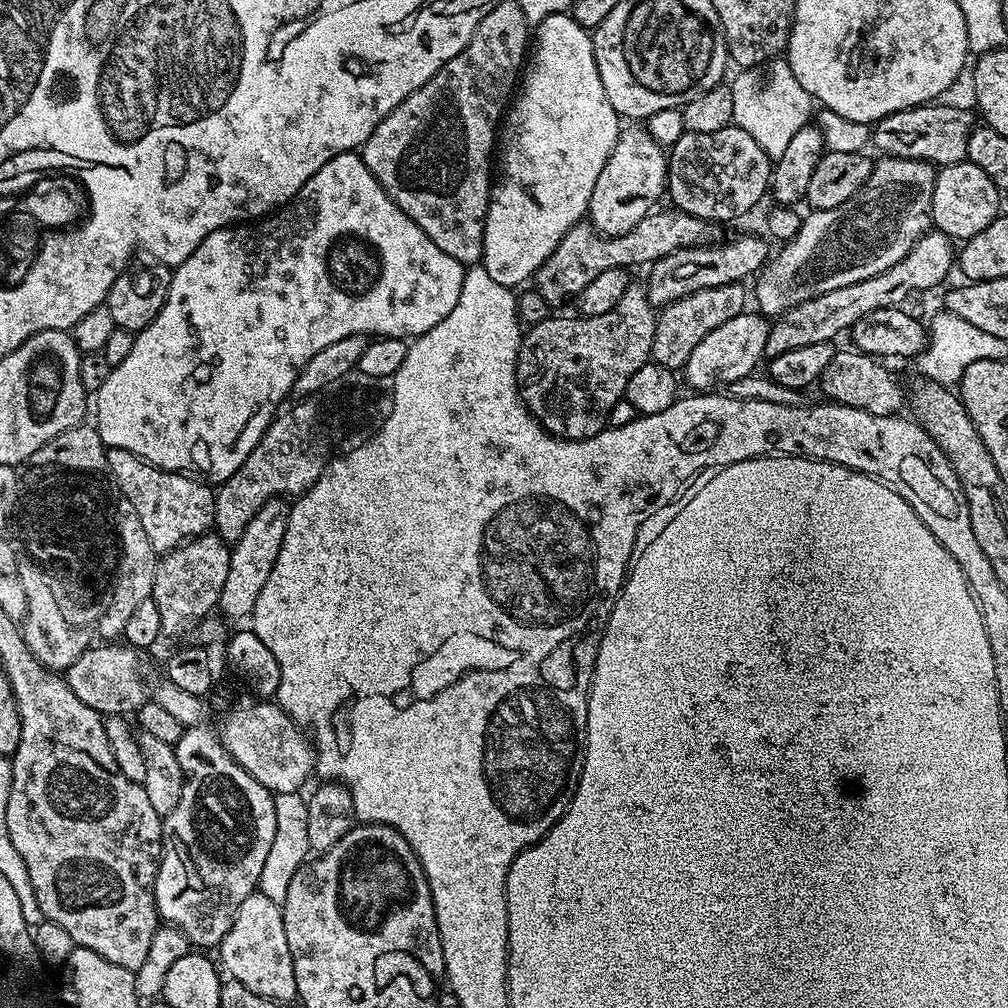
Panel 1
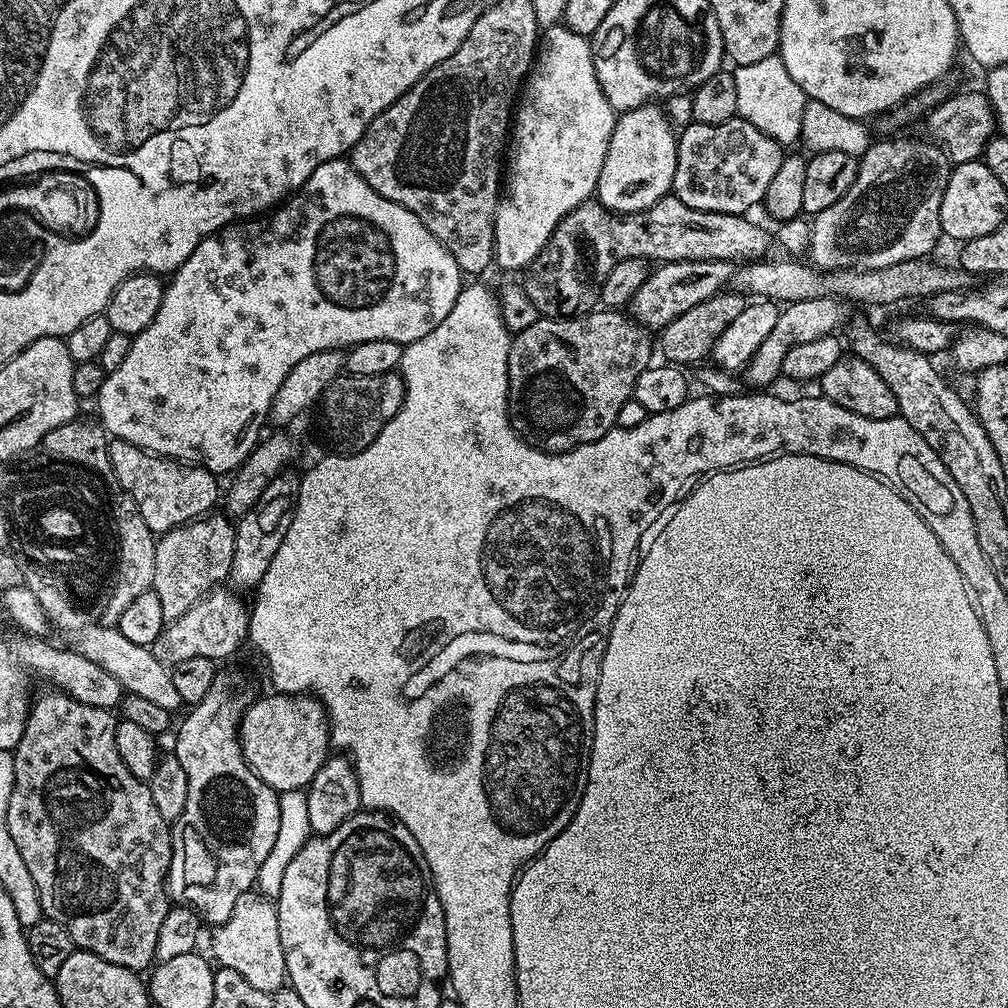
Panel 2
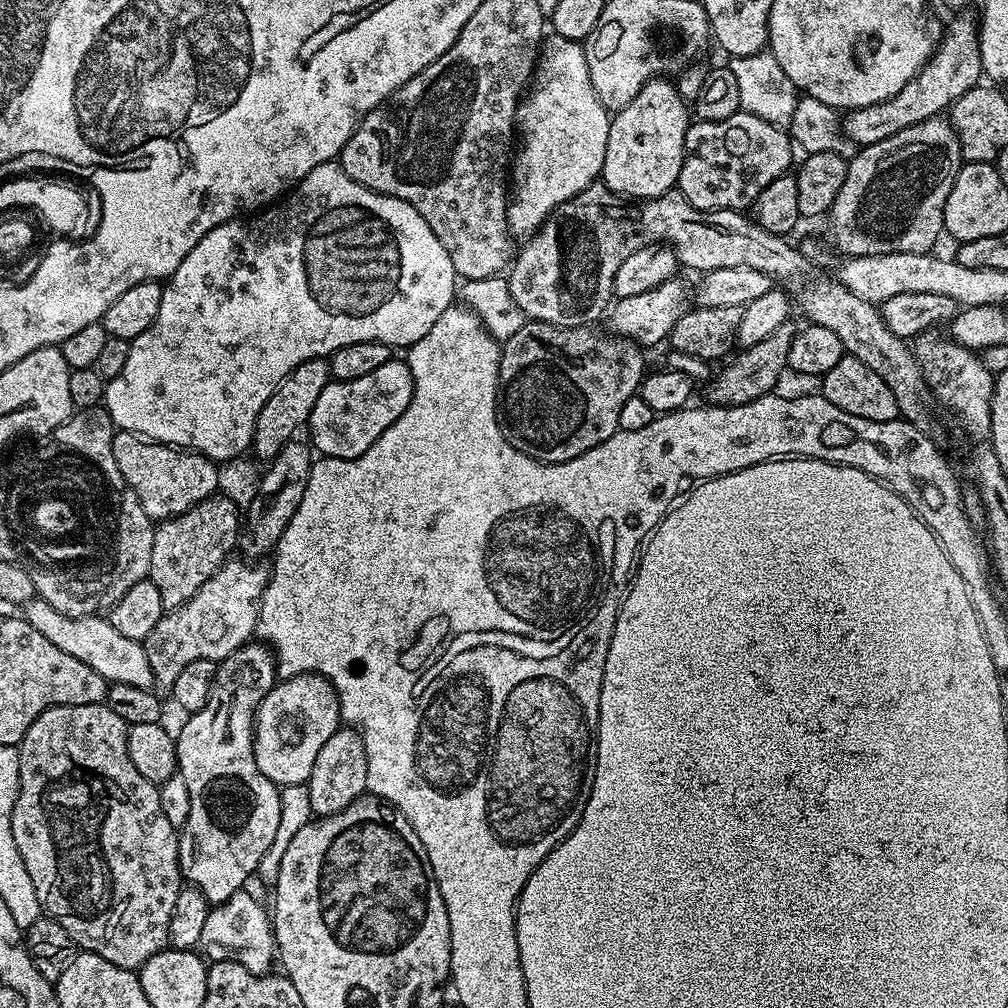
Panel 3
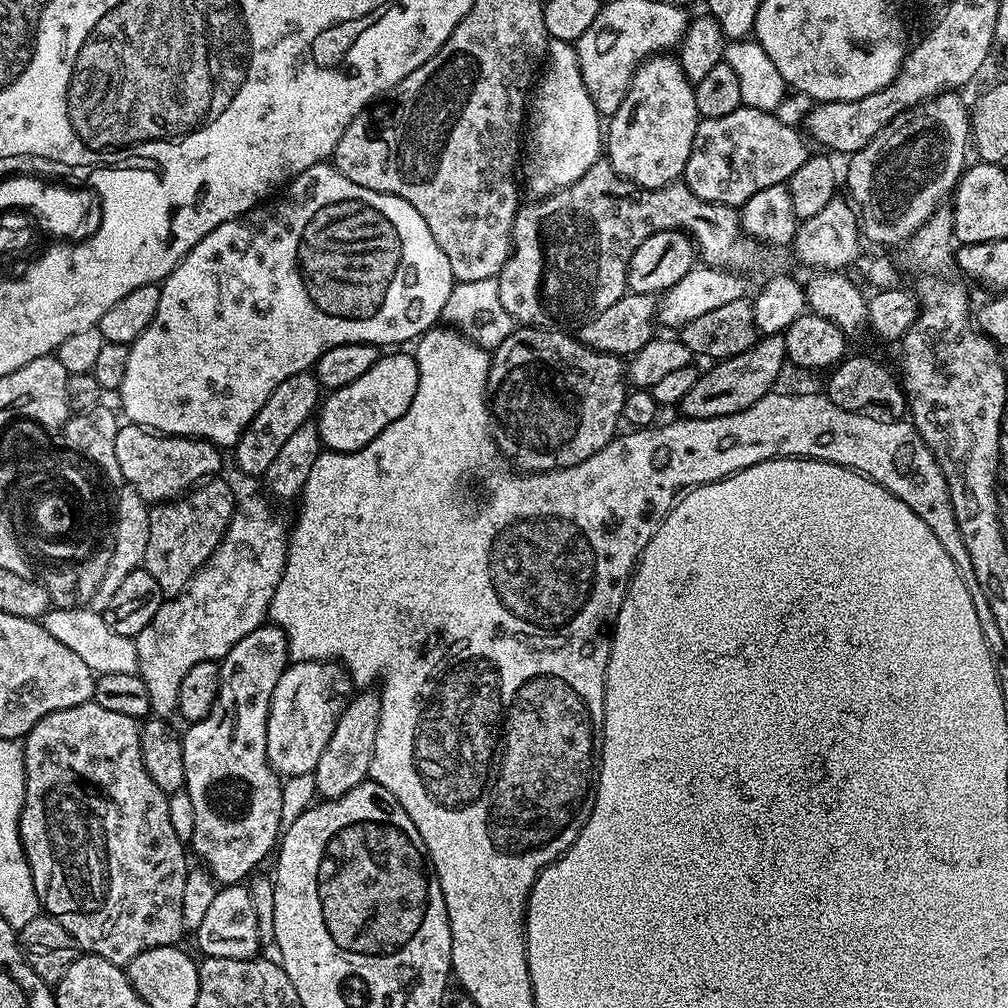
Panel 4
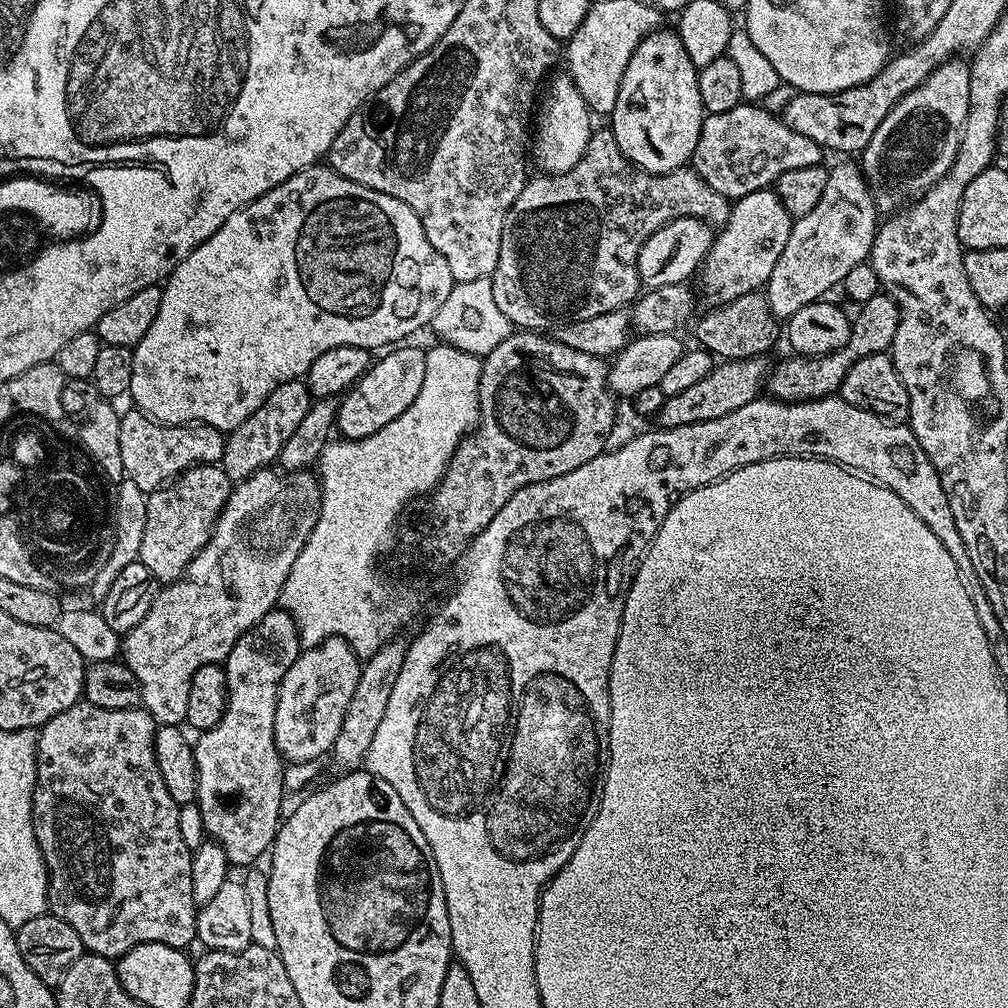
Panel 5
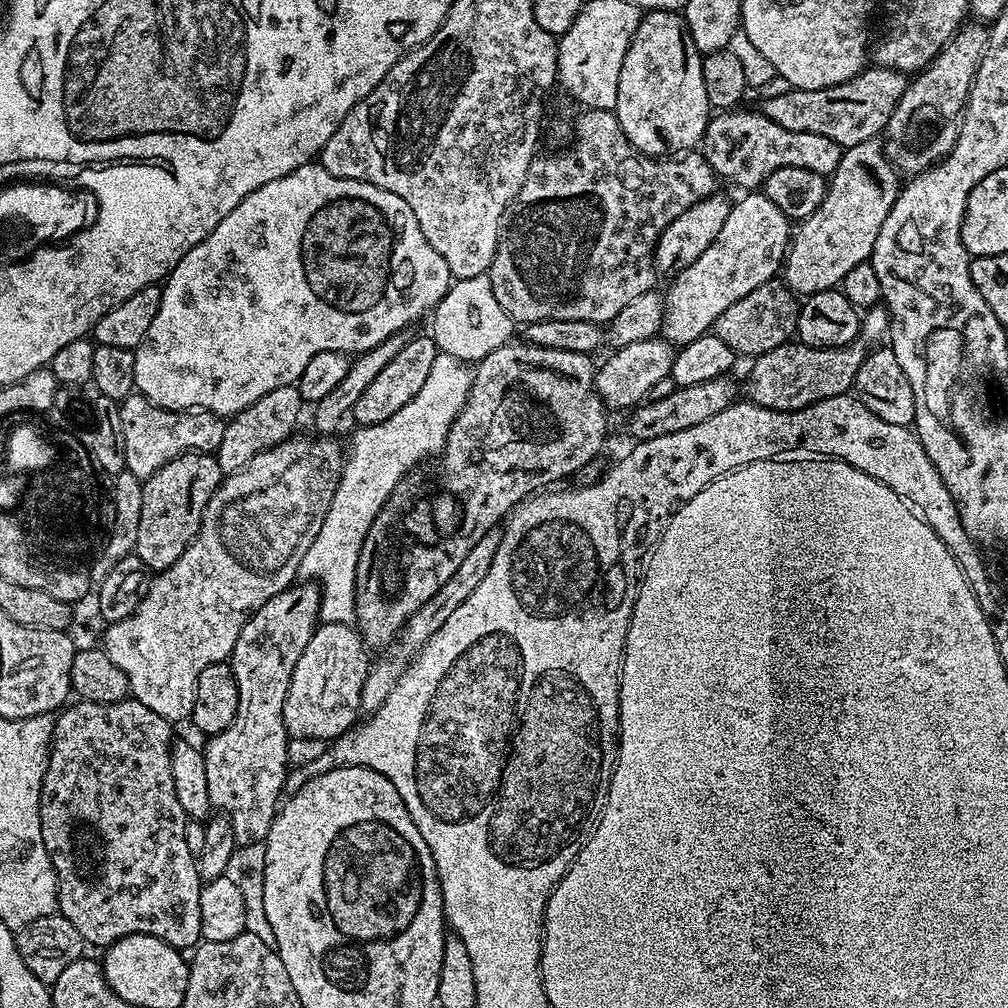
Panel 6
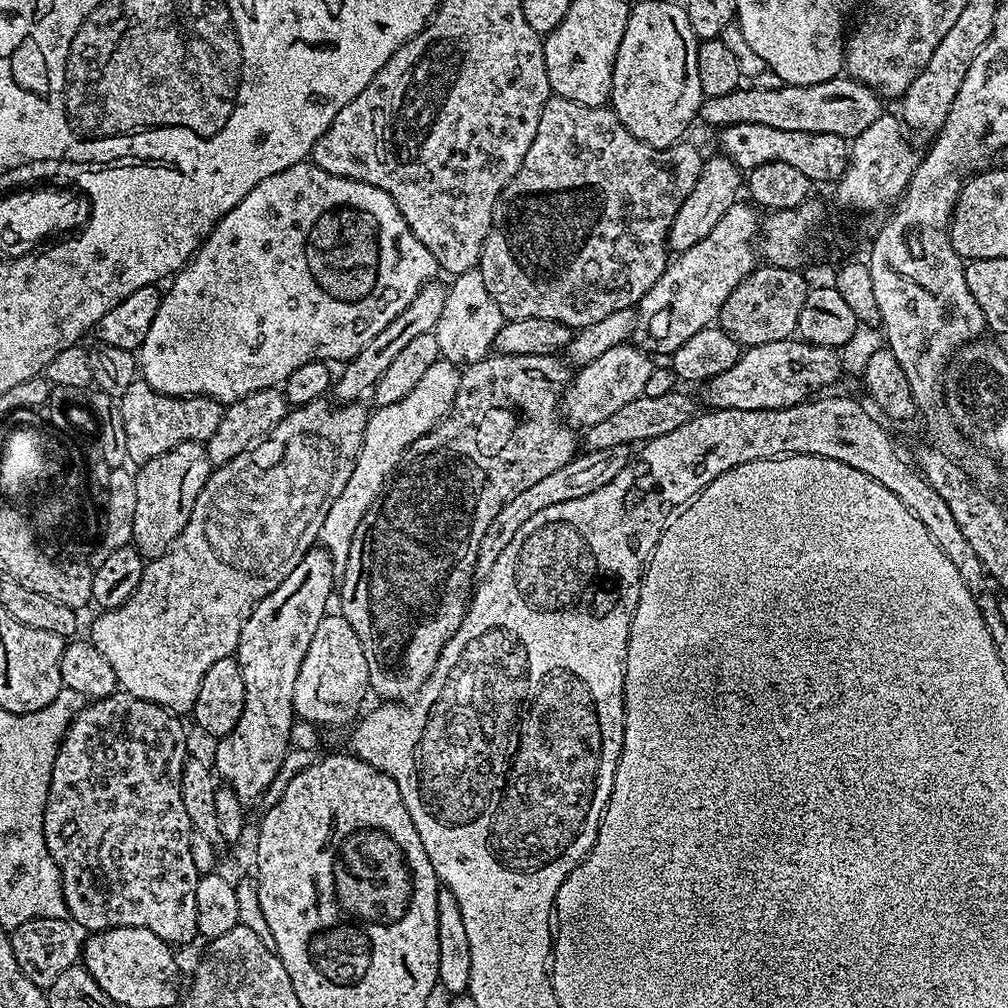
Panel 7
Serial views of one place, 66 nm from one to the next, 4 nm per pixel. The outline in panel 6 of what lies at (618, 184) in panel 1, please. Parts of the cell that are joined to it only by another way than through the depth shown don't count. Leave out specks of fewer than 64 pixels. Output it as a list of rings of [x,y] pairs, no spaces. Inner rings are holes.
[[[648,10],[641,15],[640,25],[626,50],[622,74],[618,74],[618,94],[614,109],[620,128],[641,156],[668,158],[695,149],[704,139],[710,119],[710,105],[706,98],[706,82],[702,82],[701,53],[696,51],[684,17],[679,11],[657,12]]]

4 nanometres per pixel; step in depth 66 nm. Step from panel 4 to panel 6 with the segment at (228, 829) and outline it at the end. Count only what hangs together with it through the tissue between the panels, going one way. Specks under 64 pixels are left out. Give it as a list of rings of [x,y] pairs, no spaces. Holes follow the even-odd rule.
[[[312,582],[300,583],[270,598],[242,626],[230,657],[238,686],[238,710],[234,722],[217,736],[207,737],[208,745],[202,748],[210,802],[213,809],[228,817],[240,846],[267,836],[290,771],[284,707],[294,666],[298,666],[298,658],[302,658],[302,650],[306,650],[306,642],[316,633],[320,620],[319,587]]]

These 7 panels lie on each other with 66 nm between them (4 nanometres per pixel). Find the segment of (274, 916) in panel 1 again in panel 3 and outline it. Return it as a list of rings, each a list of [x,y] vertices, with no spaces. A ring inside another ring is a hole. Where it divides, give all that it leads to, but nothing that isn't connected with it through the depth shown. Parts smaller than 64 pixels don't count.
[[[248,890],[235,892],[226,902],[209,907],[198,948],[209,961],[238,962],[254,974],[265,975],[278,956],[269,909],[264,909]]]

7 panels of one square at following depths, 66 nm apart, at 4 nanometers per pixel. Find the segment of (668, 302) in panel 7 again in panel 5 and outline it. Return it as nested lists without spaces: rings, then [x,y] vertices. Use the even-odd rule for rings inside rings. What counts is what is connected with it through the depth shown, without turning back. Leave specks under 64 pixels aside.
[[[766,187],[754,194],[746,194],[741,200],[731,205],[728,213],[728,222],[715,233],[712,248],[702,265],[702,277],[704,276],[704,288],[717,296],[717,301],[727,302],[745,296],[747,292],[763,289],[768,283],[774,264],[778,262],[779,255],[785,249],[786,240],[791,234],[794,218],[782,206],[778,194]]]

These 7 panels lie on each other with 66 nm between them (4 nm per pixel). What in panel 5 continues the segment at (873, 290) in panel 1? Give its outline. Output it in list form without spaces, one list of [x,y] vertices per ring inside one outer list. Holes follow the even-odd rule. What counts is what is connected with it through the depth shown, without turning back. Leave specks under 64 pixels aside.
[[[751,356],[745,360],[725,360],[717,363],[699,382],[681,390],[679,394],[666,396],[664,406],[658,413],[660,428],[677,428],[678,426],[694,426],[694,422],[710,422],[714,418],[726,418],[726,414],[734,414],[734,410],[742,410],[751,400],[761,395],[770,371],[764,356]]]

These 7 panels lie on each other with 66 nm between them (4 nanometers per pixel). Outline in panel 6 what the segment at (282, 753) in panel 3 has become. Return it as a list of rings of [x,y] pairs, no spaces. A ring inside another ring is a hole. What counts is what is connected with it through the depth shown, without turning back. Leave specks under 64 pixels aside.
[[[321,623],[317,627],[290,678],[284,707],[289,737],[331,742],[357,723],[356,716],[361,715],[362,682],[366,682],[370,663],[367,654],[359,631],[352,624]]]

